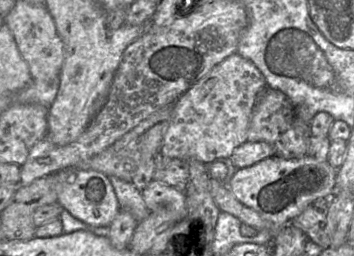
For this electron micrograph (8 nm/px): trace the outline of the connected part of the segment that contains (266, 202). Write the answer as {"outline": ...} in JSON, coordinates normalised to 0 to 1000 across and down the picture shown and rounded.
{"outline":[[[873,605],[805,621],[785,609],[655,672],[638,727],[686,801],[715,816],[746,855],[799,887],[881,801],[898,773],[932,773],[952,742],[952,660],[924,625],[901,629]]]}

